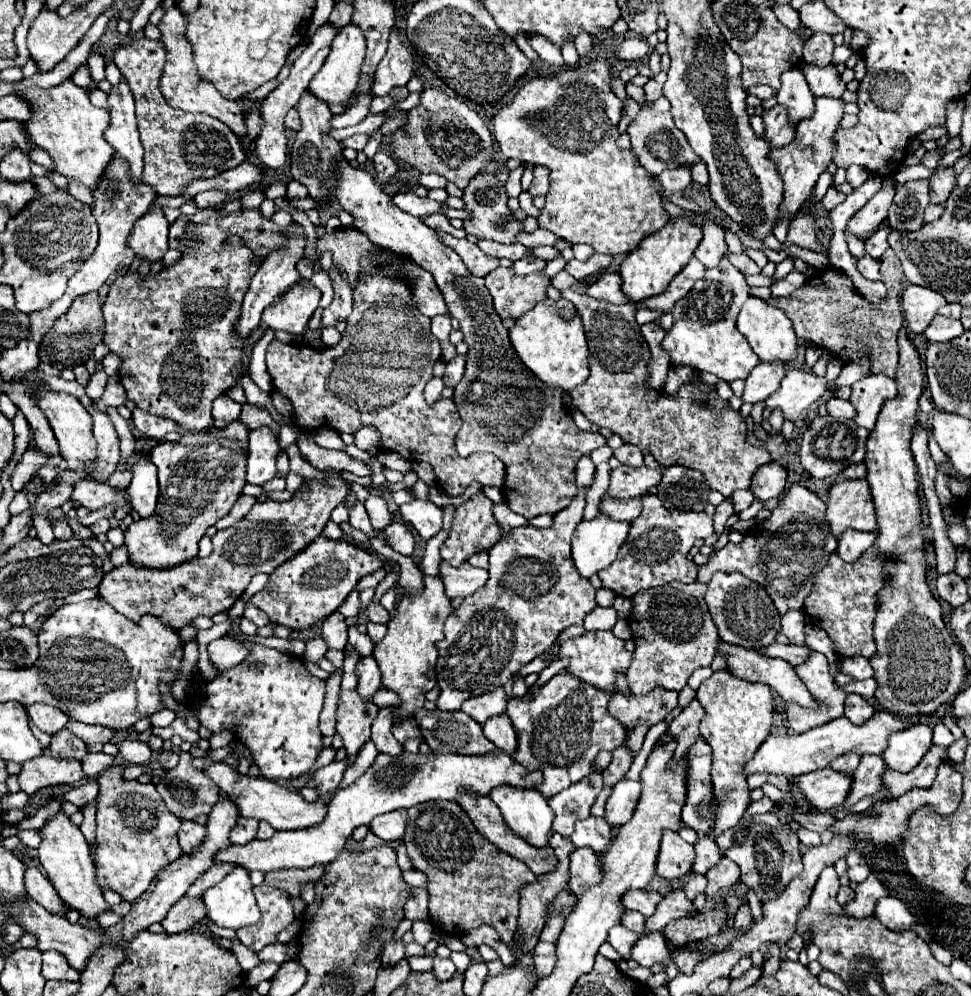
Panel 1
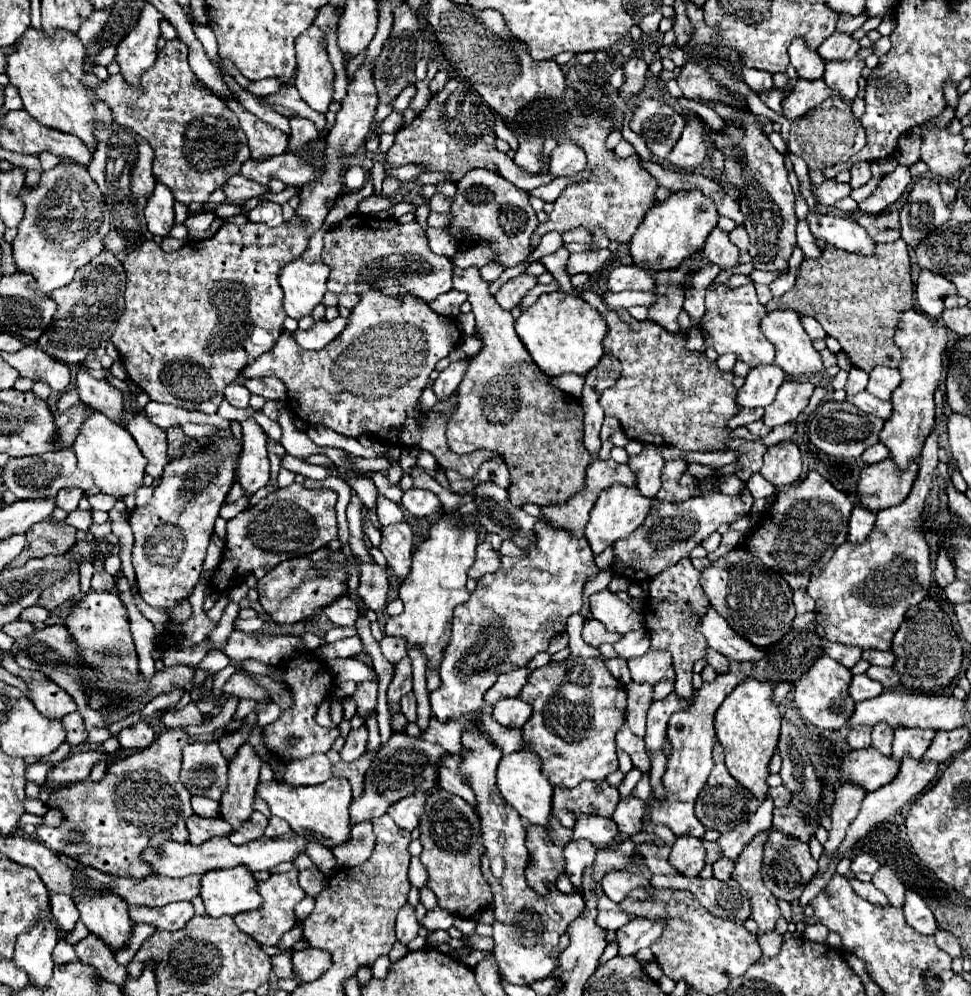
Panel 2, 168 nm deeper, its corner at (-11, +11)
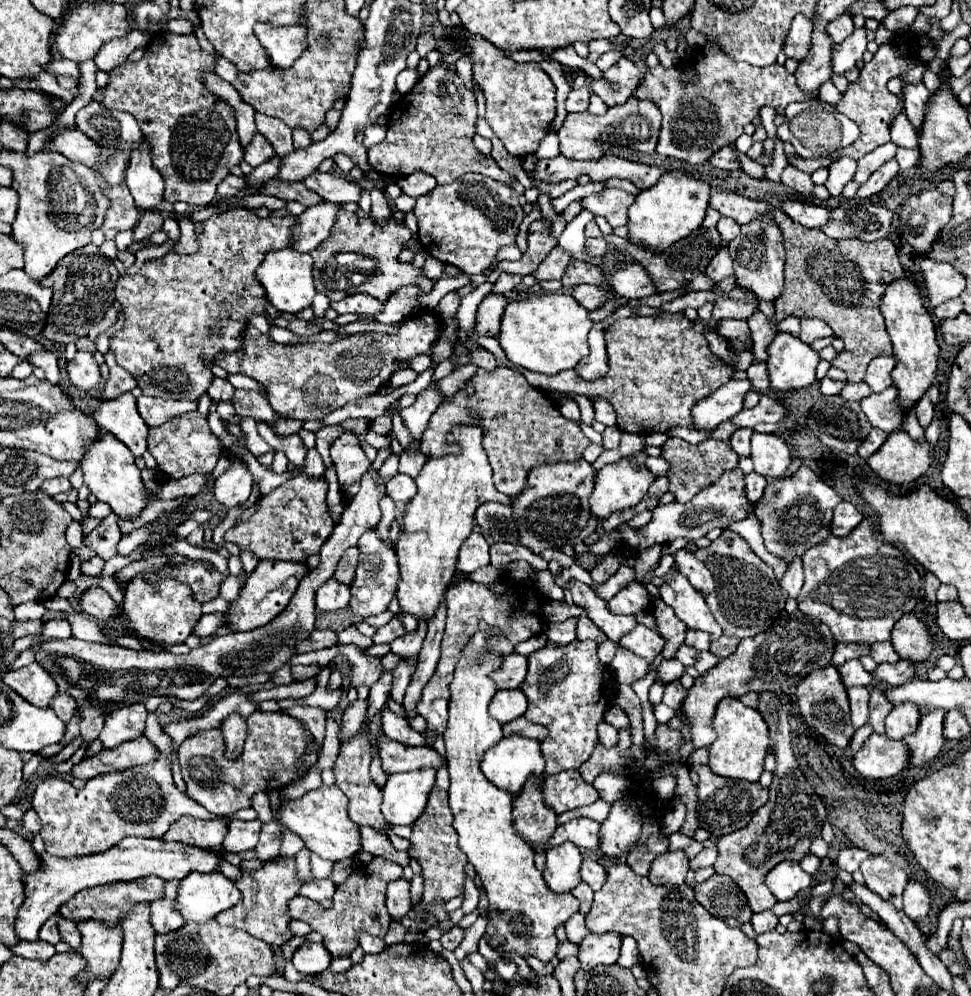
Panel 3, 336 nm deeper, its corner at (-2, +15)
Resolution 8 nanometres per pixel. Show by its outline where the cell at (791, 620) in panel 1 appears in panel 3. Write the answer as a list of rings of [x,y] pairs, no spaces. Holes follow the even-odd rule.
[[[794,556],[794,560],[790,562],[786,574],[784,574],[784,580],[780,582],[780,586],[788,592],[788,596],[796,598],[800,594],[800,588],[804,584],[804,570],[802,570],[802,560],[800,556]]]

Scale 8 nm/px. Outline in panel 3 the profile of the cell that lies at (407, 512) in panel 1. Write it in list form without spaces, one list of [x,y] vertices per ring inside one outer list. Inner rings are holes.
[[[396,474],[394,478],[390,478],[386,482],[386,494],[394,500],[394,502],[410,502],[414,498],[416,492],[416,484],[410,476],[406,474]]]

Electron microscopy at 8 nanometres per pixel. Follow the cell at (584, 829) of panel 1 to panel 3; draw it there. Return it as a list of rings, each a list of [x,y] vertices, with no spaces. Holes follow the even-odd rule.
[[[574,818],[554,830],[554,836],[544,844],[544,850],[550,850],[562,842],[572,842],[578,848],[596,850],[598,848],[598,830],[600,824],[590,818]]]

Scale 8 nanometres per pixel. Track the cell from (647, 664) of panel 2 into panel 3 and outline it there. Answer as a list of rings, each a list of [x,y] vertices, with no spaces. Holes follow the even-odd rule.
[[[636,624],[636,628],[632,632],[628,632],[626,636],[622,636],[620,644],[624,648],[632,650],[634,654],[646,658],[648,662],[652,662],[662,652],[662,648],[664,648],[666,642],[664,642],[664,638],[658,632],[646,628],[642,624]]]

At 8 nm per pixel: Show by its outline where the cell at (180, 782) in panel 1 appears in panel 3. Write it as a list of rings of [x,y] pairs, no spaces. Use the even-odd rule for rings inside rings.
[[[254,712],[248,716],[247,738],[238,760],[228,760],[224,756],[226,744],[220,728],[198,732],[184,740],[178,748],[180,768],[186,782],[186,794],[204,806],[208,812],[216,816],[232,816],[240,808],[250,806],[250,798],[256,792],[268,792],[268,790],[282,790],[294,780],[308,774],[310,766],[302,760],[302,756],[308,752],[312,736],[308,728],[288,716],[286,712]],[[204,770],[210,770],[210,776],[216,776],[216,782],[208,782],[208,774]]]

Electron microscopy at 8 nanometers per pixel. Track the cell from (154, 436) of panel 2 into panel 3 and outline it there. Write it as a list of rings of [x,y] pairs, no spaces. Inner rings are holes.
[[[126,392],[112,400],[98,394],[96,400],[98,404],[94,408],[94,420],[98,426],[124,442],[134,456],[142,456],[146,452],[148,426],[136,410],[136,398]]]

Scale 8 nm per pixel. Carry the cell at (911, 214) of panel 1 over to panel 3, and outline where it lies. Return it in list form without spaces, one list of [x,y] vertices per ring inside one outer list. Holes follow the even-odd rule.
[[[936,188],[910,196],[900,210],[900,224],[904,240],[920,254],[928,254],[938,232],[952,216],[952,198],[940,194]]]

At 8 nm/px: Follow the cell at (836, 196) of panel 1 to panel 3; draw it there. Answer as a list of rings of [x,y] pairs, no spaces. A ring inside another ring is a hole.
[[[786,166],[782,176],[780,176],[782,184],[784,186],[790,186],[792,190],[796,190],[798,194],[804,194],[804,196],[810,196],[812,194],[812,188],[814,188],[814,182],[810,180],[810,174],[806,172],[800,172],[796,170],[794,166]]]

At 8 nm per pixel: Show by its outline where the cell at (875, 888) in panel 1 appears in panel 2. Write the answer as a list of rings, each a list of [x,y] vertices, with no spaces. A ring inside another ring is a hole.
[[[881,866],[881,870],[877,870],[873,874],[873,884],[875,884],[875,888],[879,888],[889,898],[889,902],[895,908],[903,906],[903,902],[905,902],[905,884],[897,878],[897,874],[889,866]]]

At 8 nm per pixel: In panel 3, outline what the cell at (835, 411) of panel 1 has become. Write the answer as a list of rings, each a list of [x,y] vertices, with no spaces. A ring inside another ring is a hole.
[[[890,386],[880,394],[870,394],[860,402],[860,406],[874,428],[880,428],[890,434],[902,426],[904,408],[898,402],[896,386]]]

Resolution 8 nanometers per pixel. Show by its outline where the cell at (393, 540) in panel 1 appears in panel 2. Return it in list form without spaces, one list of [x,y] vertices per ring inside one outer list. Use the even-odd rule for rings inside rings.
[[[399,522],[385,526],[381,530],[381,546],[379,550],[387,558],[387,564],[393,568],[393,572],[401,578],[407,576],[411,570],[411,556],[413,556],[413,526],[409,522]]]

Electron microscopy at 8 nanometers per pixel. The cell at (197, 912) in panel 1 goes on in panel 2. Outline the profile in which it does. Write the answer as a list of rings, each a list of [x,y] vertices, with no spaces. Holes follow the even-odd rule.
[[[171,902],[163,908],[129,908],[133,922],[155,924],[163,930],[181,930],[193,916],[195,908],[191,902]]]

